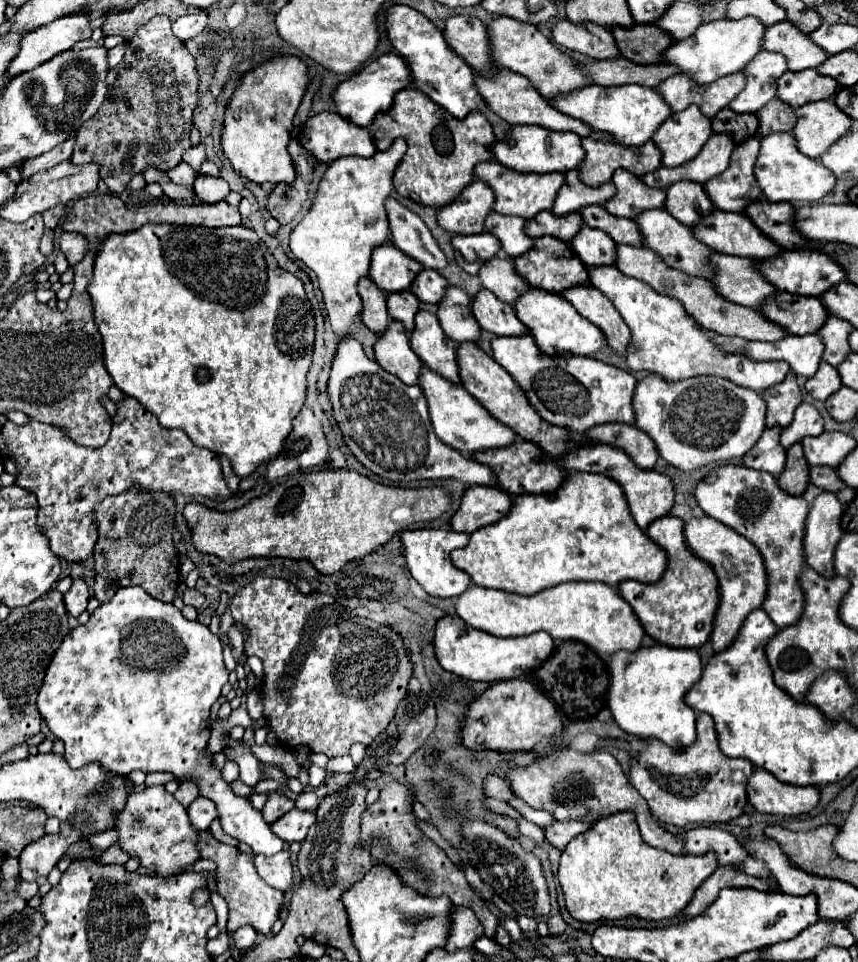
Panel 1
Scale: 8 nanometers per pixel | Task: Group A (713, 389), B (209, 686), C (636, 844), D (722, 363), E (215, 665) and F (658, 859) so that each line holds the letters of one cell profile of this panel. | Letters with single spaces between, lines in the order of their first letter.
A
B E
C F
D

